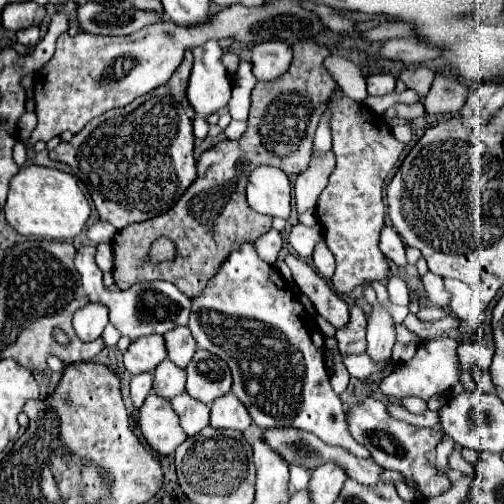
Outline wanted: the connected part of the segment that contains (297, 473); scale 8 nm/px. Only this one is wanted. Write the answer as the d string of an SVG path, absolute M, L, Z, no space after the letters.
M291 468L291 490L305 488L311 478L311 472L307 468Z

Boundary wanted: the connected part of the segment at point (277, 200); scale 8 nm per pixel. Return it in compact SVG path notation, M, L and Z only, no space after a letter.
M257 166L247 182L249 206L267 216L289 218L291 214L291 186L285 172L273 166Z

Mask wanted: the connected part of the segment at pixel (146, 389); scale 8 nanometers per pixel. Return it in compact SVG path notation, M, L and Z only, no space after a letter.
M151 374L133 376L133 380L131 380L131 400L133 400L135 408L143 406L143 400L151 392L151 384L153 384L153 376Z

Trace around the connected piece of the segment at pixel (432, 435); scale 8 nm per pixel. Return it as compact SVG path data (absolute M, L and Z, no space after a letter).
M371 396L349 410L347 424L349 424L349 432L353 434L353 438L371 452L371 458L377 464L381 464L383 468L401 472L405 478L413 480L425 498L439 496L451 488L449 478L439 474L427 462L427 452L433 450L443 440L443 432L439 428L417 428L401 420L395 420L389 416L387 406Z

